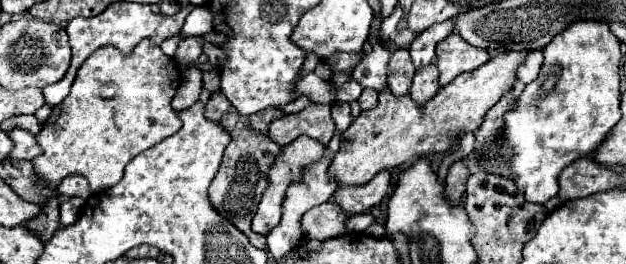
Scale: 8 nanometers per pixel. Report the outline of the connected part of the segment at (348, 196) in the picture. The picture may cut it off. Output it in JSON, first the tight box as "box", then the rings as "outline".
{"box":[335,169,391,215],"outline":[[[383,169],[363,187],[347,187],[335,191],[335,201],[341,205],[341,209],[345,209],[345,213],[357,215],[379,205],[381,199],[389,193],[389,189],[391,189],[391,169]]]}

